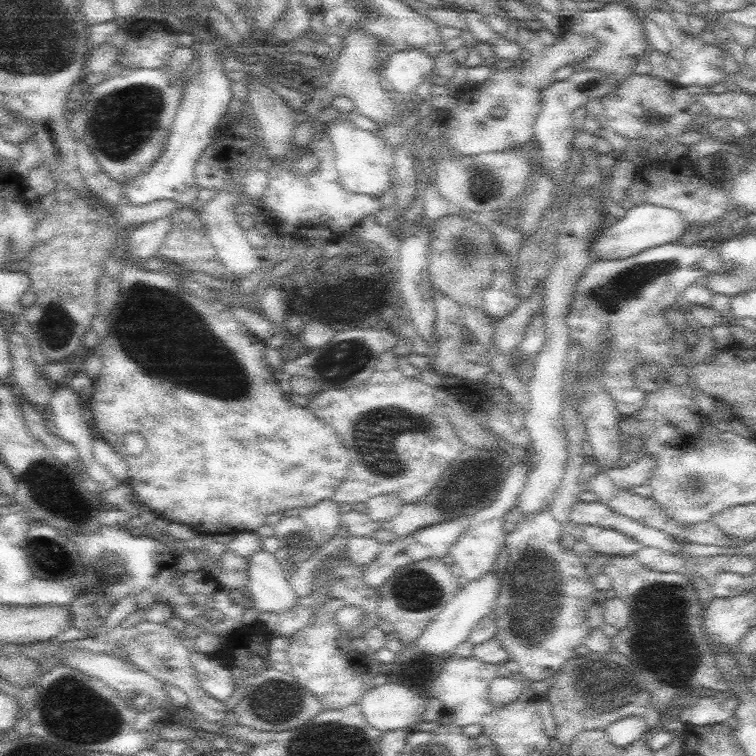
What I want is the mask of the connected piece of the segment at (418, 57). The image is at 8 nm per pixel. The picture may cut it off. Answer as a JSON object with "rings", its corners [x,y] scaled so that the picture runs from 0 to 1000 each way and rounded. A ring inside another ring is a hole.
{"rings":[[[548,63],[532,67],[520,66],[509,83],[505,85],[507,106],[511,112],[528,122],[530,128],[545,127],[550,116],[567,103],[571,95],[575,95],[575,90],[577,79],[571,77],[571,71],[566,66]]]}

